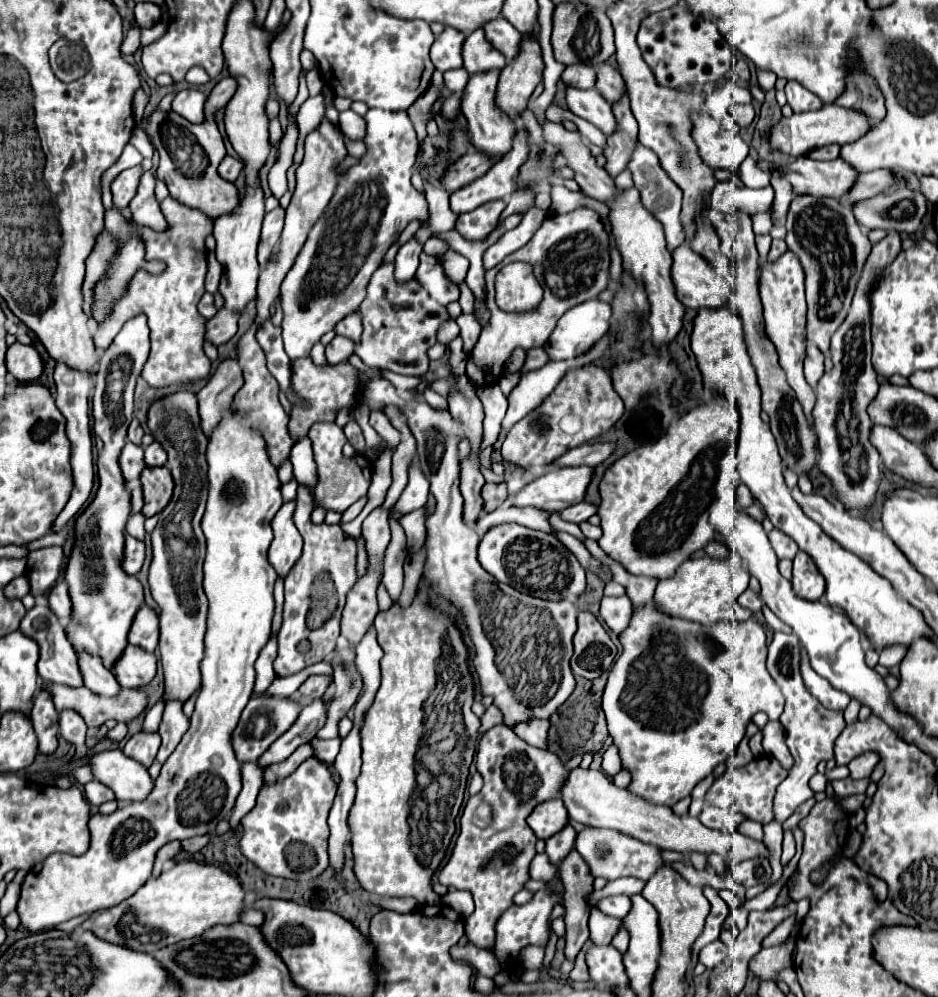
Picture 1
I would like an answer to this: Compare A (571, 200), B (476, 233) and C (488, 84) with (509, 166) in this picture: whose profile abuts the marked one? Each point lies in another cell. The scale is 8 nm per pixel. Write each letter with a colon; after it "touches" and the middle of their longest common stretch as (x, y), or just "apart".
A: apart
B: touches (482, 203)
C: touches (512, 145)

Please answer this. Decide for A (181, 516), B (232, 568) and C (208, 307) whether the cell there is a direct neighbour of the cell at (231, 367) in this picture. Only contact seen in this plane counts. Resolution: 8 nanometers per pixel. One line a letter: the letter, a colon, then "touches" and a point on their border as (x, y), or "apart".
A: touches (200, 417)
B: touches (220, 420)
C: apart

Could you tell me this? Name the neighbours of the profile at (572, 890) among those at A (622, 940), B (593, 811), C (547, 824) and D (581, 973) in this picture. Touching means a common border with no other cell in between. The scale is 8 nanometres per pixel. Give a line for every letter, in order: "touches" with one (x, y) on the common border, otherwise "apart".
A: apart
B: apart
C: apart
D: touches (580, 948)

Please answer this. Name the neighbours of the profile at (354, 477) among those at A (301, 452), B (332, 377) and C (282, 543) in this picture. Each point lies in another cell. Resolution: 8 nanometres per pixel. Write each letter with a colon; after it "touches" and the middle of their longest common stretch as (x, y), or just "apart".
A: touches (315, 462)
B: touches (317, 421)
C: apart

